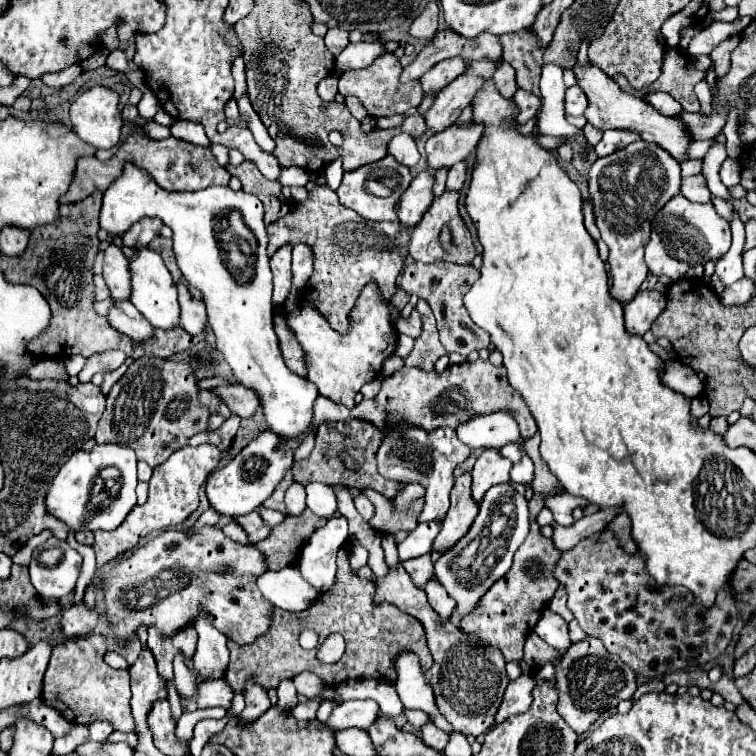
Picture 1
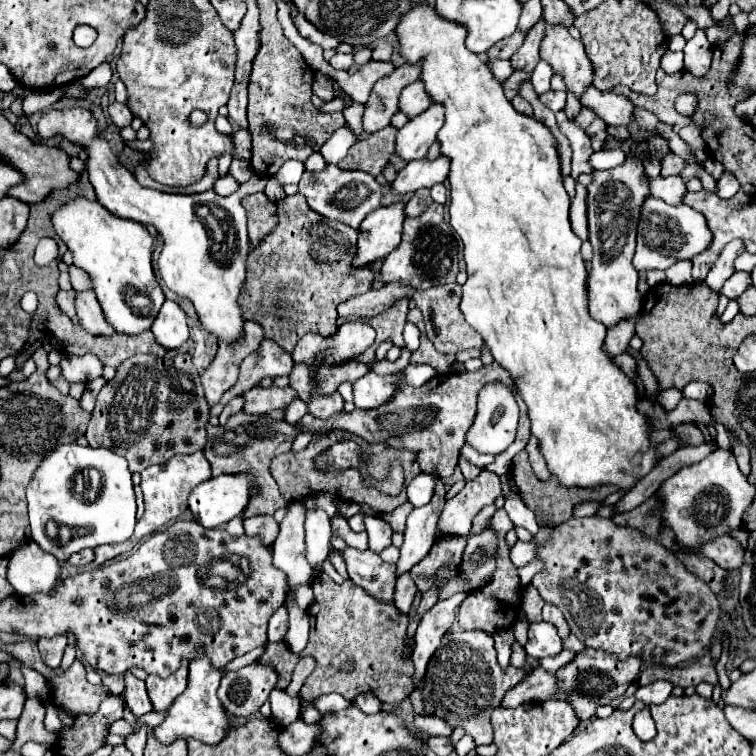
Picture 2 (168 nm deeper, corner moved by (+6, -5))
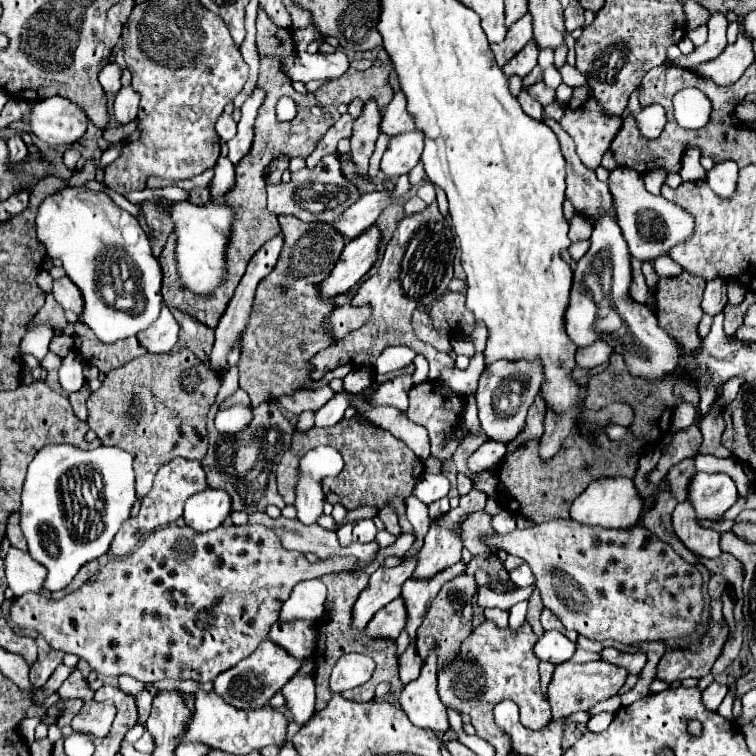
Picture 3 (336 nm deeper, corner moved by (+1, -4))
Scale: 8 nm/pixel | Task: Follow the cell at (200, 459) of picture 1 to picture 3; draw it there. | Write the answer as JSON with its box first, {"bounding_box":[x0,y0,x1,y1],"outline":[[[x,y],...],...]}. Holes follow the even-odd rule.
{"bounding_box":[108,459,208,557],"outline":[[[172,459],[170,463],[162,465],[160,471],[156,473],[154,477],[154,485],[152,489],[148,491],[148,495],[144,497],[142,505],[140,505],[140,513],[132,519],[128,519],[122,529],[118,531],[118,535],[114,537],[112,545],[110,545],[110,551],[108,551],[108,557],[124,557],[128,555],[146,535],[150,535],[156,527],[164,527],[164,525],[170,525],[174,523],[176,519],[182,517],[182,511],[184,511],[184,503],[190,495],[194,493],[200,493],[208,487],[206,483],[206,473],[204,473],[204,467],[200,461],[190,461],[190,459]]]}

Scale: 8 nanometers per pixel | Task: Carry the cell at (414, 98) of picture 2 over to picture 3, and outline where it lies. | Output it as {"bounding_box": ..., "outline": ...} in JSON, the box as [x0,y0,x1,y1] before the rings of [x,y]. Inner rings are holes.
{"bounding_box":[380,89,414,135],"outline":[[[398,89],[394,99],[386,105],[380,129],[388,135],[398,135],[402,131],[414,129],[414,119],[410,119],[410,113],[406,111],[406,97],[402,95],[402,89]]]}

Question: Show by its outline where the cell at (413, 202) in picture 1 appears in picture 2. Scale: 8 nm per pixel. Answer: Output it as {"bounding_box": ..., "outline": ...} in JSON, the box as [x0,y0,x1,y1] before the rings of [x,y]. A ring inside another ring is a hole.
{"bounding_box":[353,204,405,266],"outline":[[[393,204],[387,208],[373,210],[359,226],[357,254],[353,258],[353,266],[369,266],[377,260],[383,260],[397,248],[401,242],[401,228],[405,220],[403,204]]]}

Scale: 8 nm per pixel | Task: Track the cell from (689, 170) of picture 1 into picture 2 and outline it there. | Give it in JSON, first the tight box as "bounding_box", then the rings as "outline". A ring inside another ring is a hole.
{"bounding_box":[661,152,685,176],"outline":[[[669,152],[669,156],[665,154],[665,158],[661,158],[661,176],[669,176],[669,174],[679,174],[685,166],[685,160],[679,158],[677,154]]]}

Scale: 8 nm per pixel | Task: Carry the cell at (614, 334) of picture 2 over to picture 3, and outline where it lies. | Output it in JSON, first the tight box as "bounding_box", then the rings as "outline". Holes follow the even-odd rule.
{"bounding_box":[576,341,614,367],"outline":[[[596,341],[596,343],[588,345],[586,349],[578,351],[576,363],[578,363],[578,367],[598,367],[598,365],[606,363],[612,353],[614,353],[612,345],[608,345],[606,341]]]}

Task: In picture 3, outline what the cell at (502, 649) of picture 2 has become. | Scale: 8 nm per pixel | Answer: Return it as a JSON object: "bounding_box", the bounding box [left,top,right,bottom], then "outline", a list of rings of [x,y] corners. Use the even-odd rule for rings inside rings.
{"bounding_box":[510,601,528,631],"outline":[[[522,601],[522,603],[516,603],[510,609],[510,629],[512,631],[518,631],[524,625],[524,621],[526,621],[526,605],[528,605],[528,601]]]}

